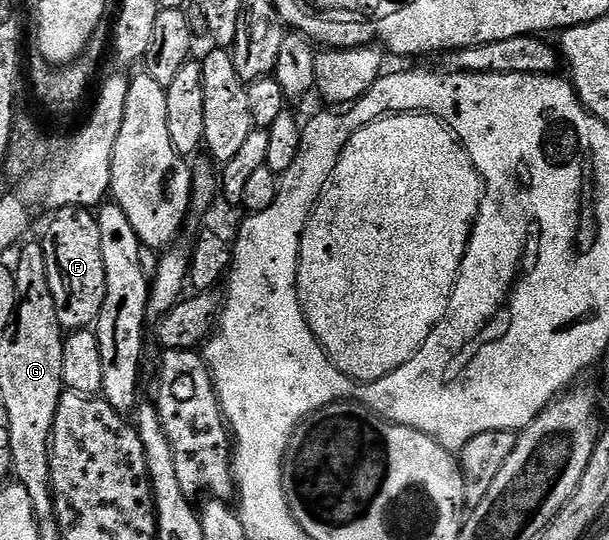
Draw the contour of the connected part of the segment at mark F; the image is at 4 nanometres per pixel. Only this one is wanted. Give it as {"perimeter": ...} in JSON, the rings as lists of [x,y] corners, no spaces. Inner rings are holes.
{"perimeter":[[[58,208],[51,213],[52,221],[44,228],[44,237],[42,243],[44,246],[44,257],[46,258],[46,278],[50,286],[50,294],[54,298],[56,307],[56,317],[60,323],[61,329],[64,330],[88,330],[95,325],[96,320],[100,317],[102,302],[106,298],[106,266],[102,262],[102,234],[98,234],[98,222],[95,215],[87,208]]]}

